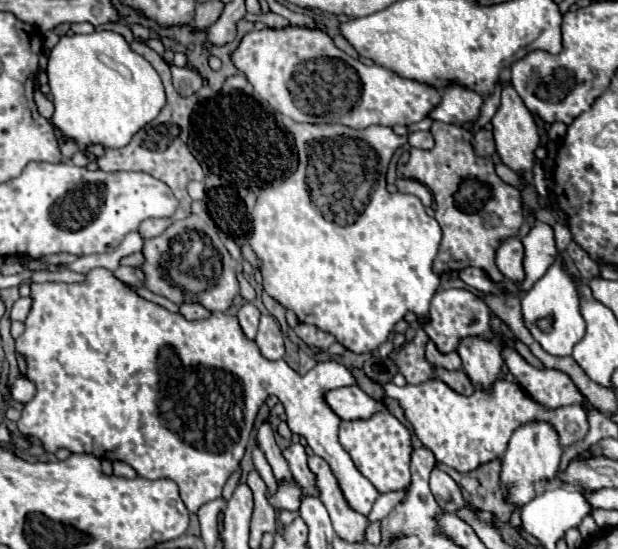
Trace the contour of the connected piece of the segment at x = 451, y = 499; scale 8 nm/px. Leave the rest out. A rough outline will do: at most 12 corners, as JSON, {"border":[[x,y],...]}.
{"border":[[440,468],[430,474],[436,502],[454,512],[466,506],[458,484]]}

